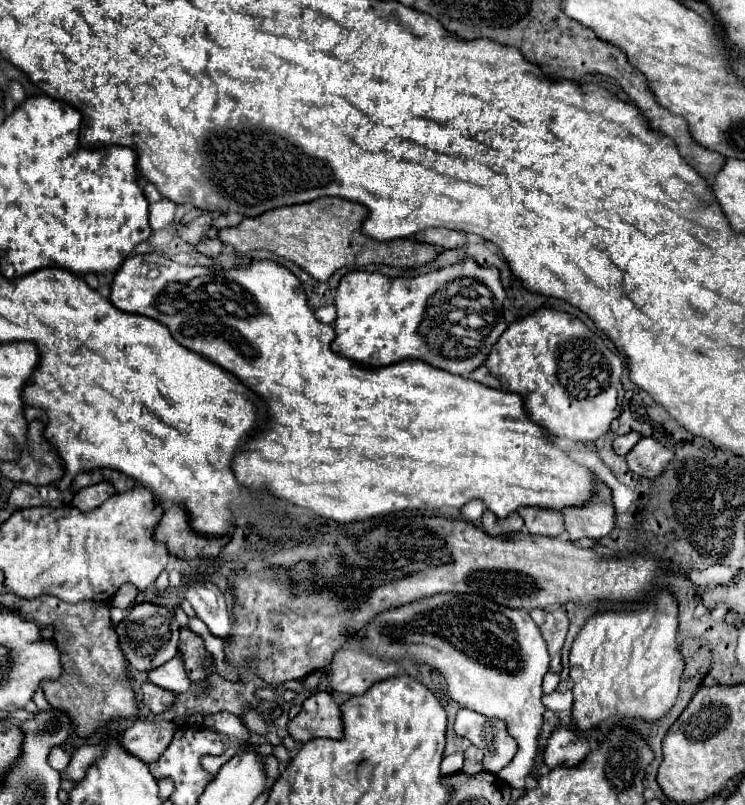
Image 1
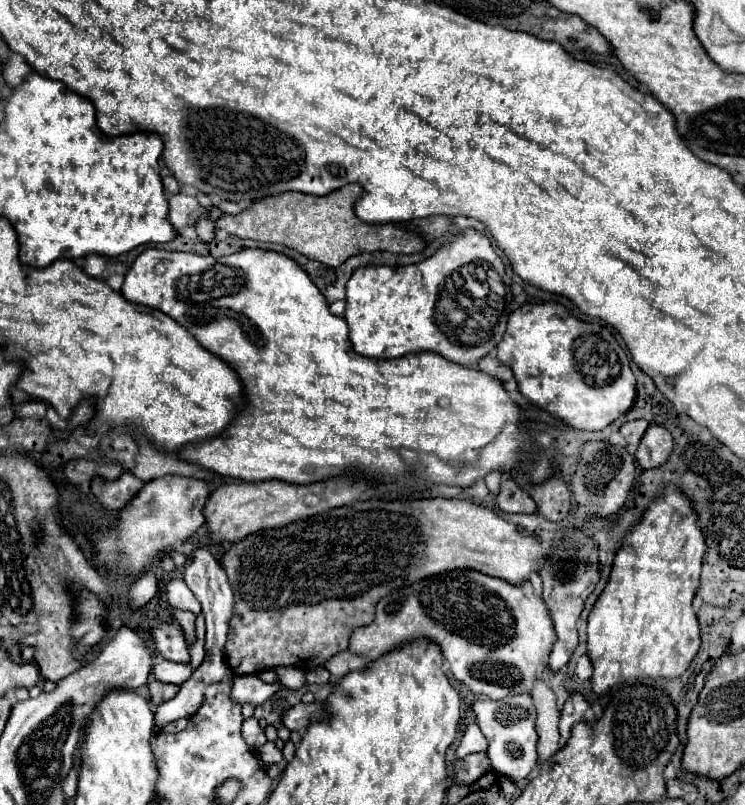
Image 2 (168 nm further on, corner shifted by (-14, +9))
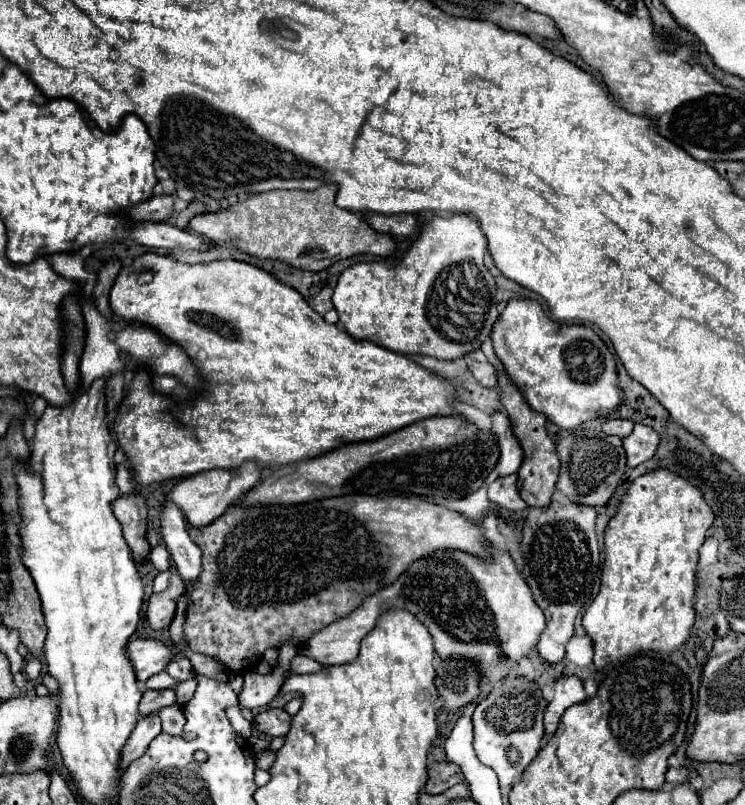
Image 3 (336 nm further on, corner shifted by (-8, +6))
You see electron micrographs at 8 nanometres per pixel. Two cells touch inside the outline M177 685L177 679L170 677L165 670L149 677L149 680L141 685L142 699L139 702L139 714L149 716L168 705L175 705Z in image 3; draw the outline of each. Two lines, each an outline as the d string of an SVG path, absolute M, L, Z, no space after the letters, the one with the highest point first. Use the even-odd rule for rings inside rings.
M165 670L161 673L156 673L149 677L148 681L144 681L141 685L141 689L144 690L162 690L162 689L173 689L175 690L178 685L177 679L170 677L169 673Z
M142 689L142 699L139 702L139 714L149 716L151 713L158 713L160 709L175 705L176 696L173 689L144 690Z

